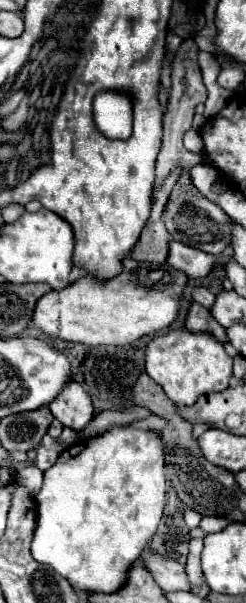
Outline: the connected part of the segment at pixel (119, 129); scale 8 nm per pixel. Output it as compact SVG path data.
M100 90L94 96L92 118L96 130L106 138L126 140L132 134L132 98L124 90Z

